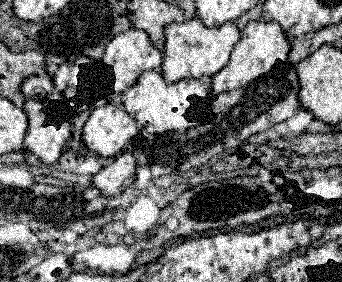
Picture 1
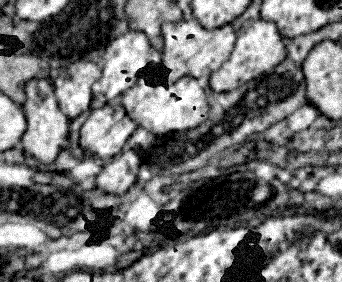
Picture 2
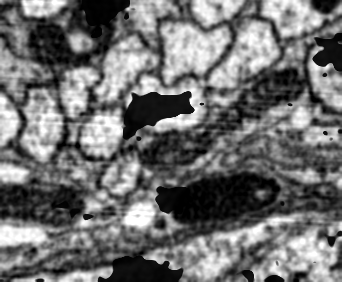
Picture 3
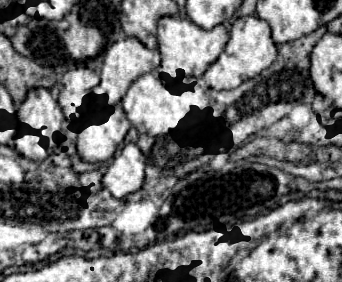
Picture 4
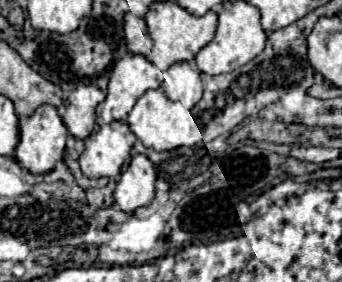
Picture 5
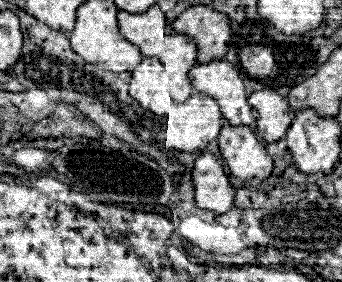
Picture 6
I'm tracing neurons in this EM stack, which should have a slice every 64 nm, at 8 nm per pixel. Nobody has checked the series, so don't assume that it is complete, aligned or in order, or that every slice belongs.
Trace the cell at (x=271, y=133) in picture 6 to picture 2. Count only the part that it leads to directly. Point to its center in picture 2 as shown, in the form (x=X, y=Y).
(x=74, y=95)

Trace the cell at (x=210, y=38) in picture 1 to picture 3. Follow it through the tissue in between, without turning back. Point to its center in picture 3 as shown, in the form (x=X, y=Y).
(x=187, y=50)

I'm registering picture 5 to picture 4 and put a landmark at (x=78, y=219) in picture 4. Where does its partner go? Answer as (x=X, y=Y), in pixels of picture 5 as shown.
(x=85, y=234)

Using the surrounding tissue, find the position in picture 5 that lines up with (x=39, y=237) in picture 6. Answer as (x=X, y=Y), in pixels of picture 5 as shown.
(x=292, y=239)

